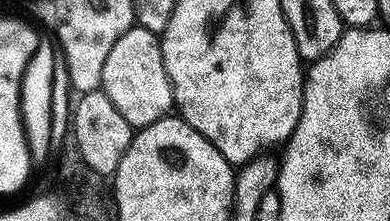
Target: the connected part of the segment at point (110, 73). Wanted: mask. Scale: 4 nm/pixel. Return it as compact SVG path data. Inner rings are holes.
M134 26L130 28L127 34L123 34L117 42L114 49L111 50L110 57L107 58L103 69L101 87L103 89L104 99L119 110L119 114L129 123L130 128L140 130L151 126L155 122L165 119L174 111L175 101L173 98L173 83L167 74L167 66L163 58L163 50L158 33L148 32L146 28Z

